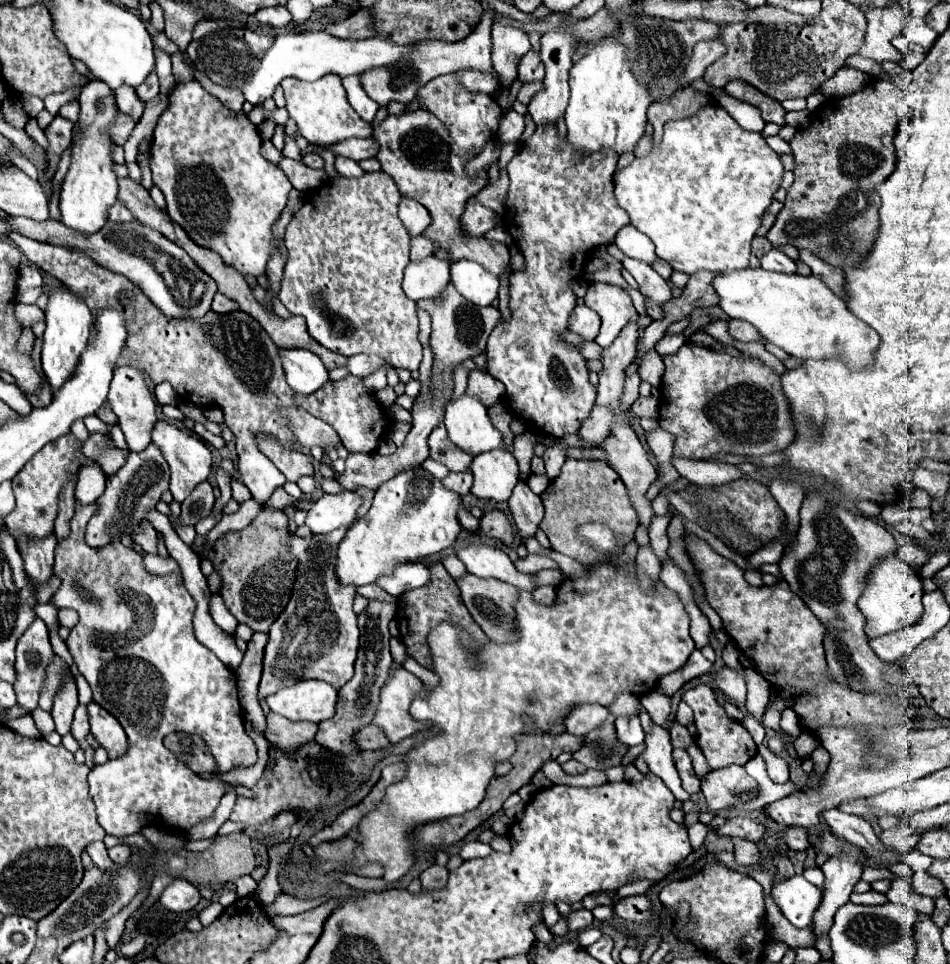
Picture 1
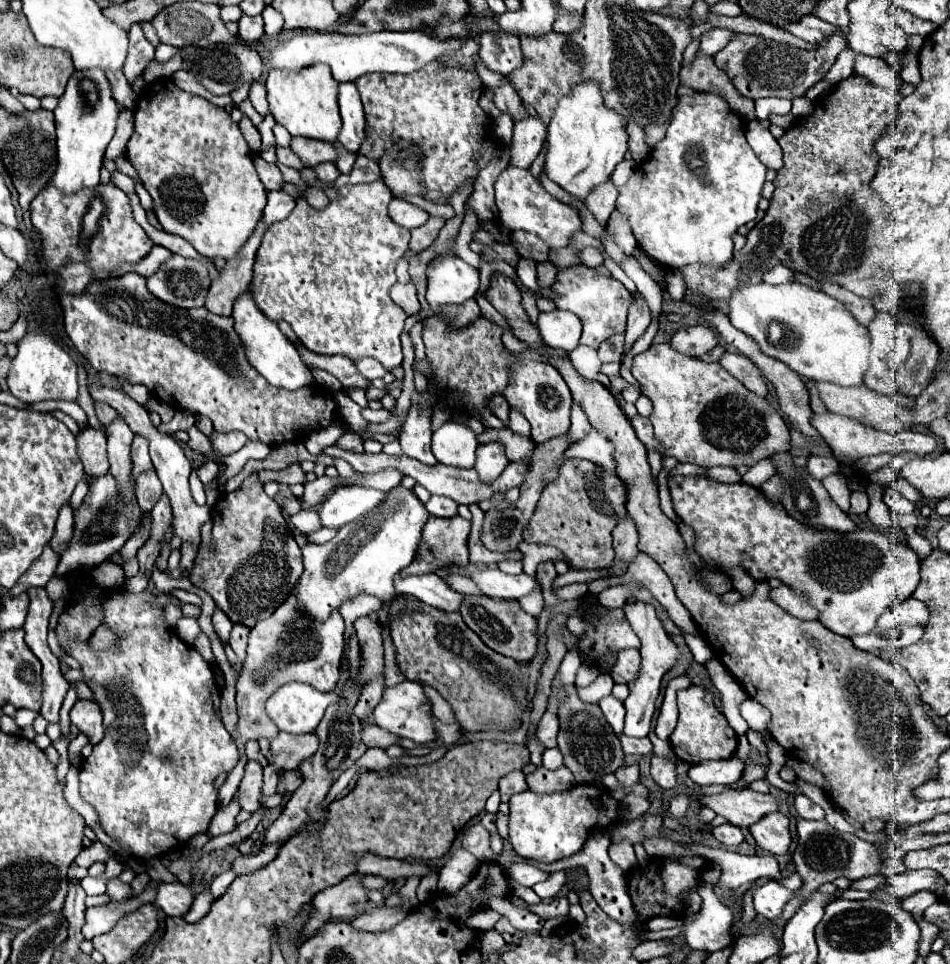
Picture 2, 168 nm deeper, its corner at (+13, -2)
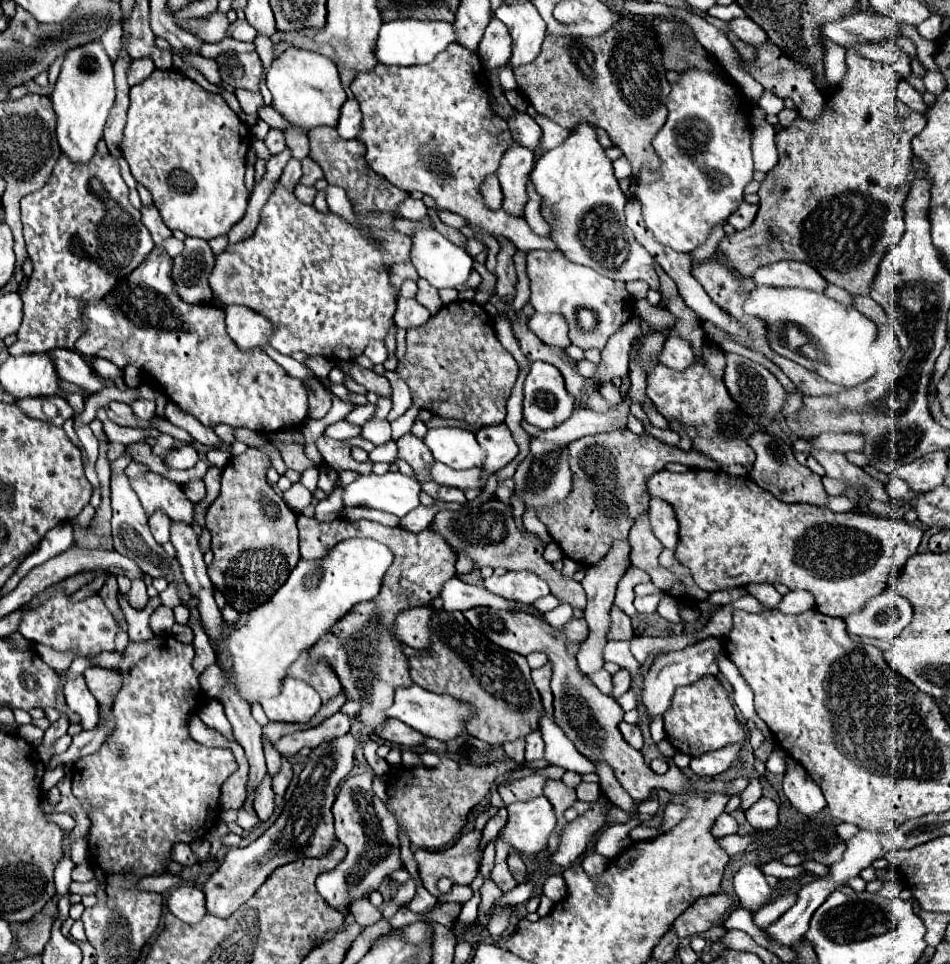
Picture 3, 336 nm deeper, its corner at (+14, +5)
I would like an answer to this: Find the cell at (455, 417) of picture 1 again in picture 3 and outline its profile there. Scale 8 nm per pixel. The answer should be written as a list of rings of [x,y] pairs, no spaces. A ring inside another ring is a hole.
[[[438,427],[430,429],[424,443],[432,451],[434,459],[452,469],[472,469],[482,467],[486,451],[478,445],[474,433],[458,427]]]

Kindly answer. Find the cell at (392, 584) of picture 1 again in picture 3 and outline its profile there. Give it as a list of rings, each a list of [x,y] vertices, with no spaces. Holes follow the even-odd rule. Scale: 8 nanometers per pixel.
[[[452,577],[440,597],[444,599],[444,609],[446,611],[466,611],[472,607],[492,607],[492,609],[506,609],[506,611],[536,611],[534,605],[520,605],[516,601],[506,601],[494,593],[490,593],[484,587],[474,587],[458,577]]]

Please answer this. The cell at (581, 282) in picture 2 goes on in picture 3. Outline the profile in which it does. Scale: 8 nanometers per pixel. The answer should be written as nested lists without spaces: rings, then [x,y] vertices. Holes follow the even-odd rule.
[[[528,251],[526,253],[526,275],[530,279],[530,299],[528,303],[536,313],[558,313],[566,319],[570,327],[570,341],[580,349],[604,349],[610,335],[614,335],[634,313],[634,299],[626,291],[622,281],[606,279],[594,269],[566,261],[558,251]],[[580,307],[592,309],[598,317],[596,329],[584,333],[578,327],[576,311]]]

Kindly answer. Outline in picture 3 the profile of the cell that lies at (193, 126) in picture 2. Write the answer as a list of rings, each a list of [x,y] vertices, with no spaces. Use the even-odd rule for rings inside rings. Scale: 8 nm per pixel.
[[[156,69],[146,81],[130,89],[130,109],[122,153],[134,179],[152,193],[156,209],[172,231],[178,229],[188,237],[200,237],[208,241],[226,235],[230,227],[242,219],[248,205],[244,171],[250,143],[250,127],[238,119],[222,95],[202,89],[198,83],[186,75],[180,75],[176,69]]]

